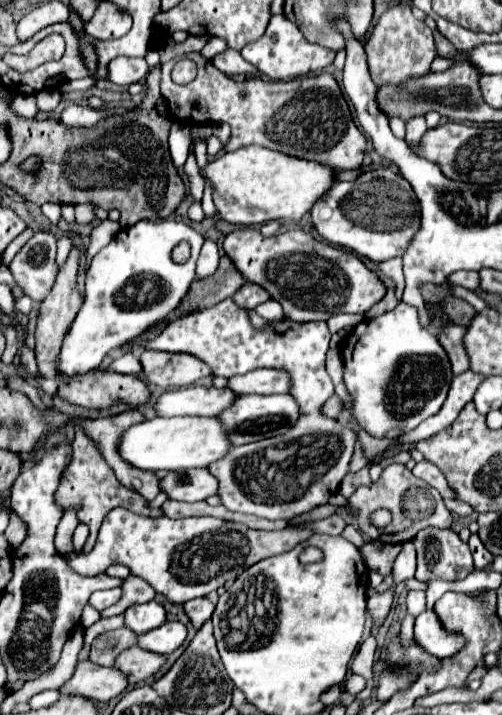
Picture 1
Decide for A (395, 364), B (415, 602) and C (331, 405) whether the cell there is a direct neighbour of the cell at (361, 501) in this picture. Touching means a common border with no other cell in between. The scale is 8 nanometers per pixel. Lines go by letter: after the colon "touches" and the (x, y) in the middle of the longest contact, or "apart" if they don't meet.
A: apart
B: apart
C: apart

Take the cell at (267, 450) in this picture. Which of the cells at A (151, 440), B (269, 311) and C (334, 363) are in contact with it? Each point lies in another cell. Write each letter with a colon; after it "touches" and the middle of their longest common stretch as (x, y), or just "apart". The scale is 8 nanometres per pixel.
A: touches (220, 458)
B: touches (276, 320)
C: touches (327, 372)

